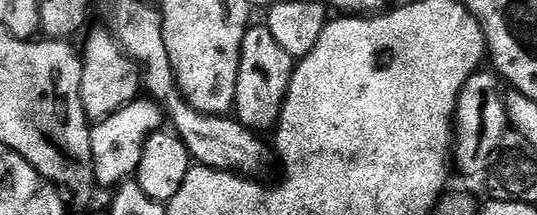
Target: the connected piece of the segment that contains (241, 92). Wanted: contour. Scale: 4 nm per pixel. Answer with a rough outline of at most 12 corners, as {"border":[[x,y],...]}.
{"border":[[246,29],[234,99],[242,125],[277,125],[295,57]]}

